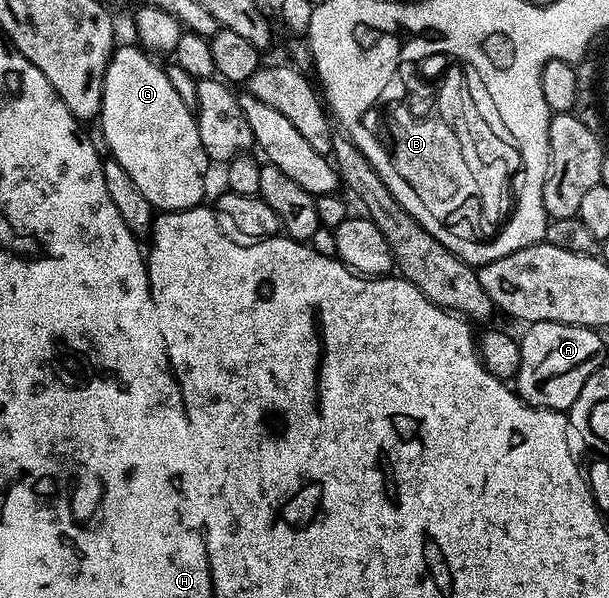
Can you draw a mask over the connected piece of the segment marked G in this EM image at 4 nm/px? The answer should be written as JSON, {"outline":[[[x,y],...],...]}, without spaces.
{"outline":[[[121,43],[112,51],[104,75],[98,127],[104,132],[111,159],[126,169],[126,174],[130,174],[138,190],[146,194],[153,209],[175,214],[182,209],[197,207],[203,201],[200,199],[204,196],[204,178],[208,174],[210,161],[202,146],[202,138],[198,138],[193,109],[188,108],[182,98],[178,98],[174,86],[170,86],[167,71],[159,68],[145,49],[132,44]]]}

